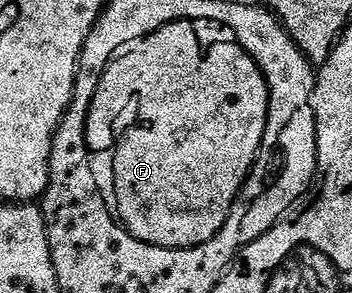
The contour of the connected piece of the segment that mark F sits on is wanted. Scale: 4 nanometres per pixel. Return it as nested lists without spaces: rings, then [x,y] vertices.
[[[183,20],[180,24],[176,22],[176,28],[165,26],[160,36],[152,36],[152,40],[148,40],[144,48],[132,52],[132,56],[124,56],[124,60],[113,58],[104,67],[102,82],[98,82],[98,90],[88,111],[85,134],[90,138],[90,148],[94,150],[92,167],[103,197],[107,197],[110,212],[135,240],[159,248],[193,248],[210,242],[210,238],[214,238],[218,230],[229,223],[236,198],[249,183],[248,176],[254,171],[256,158],[262,152],[264,134],[268,130],[268,108],[264,105],[264,89],[267,86],[260,84],[260,76],[256,76],[256,68],[252,68],[252,60],[248,60],[250,54],[244,56],[244,53],[246,50],[240,52],[237,48],[212,48],[212,52],[200,52],[200,48],[196,48],[196,36],[192,36],[189,28],[184,28]]]

